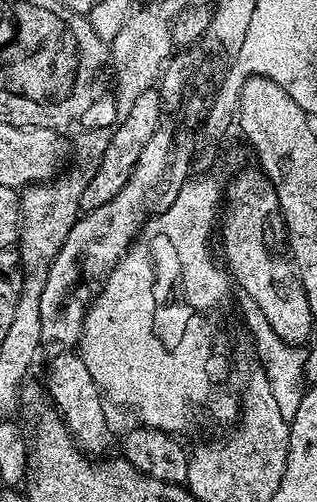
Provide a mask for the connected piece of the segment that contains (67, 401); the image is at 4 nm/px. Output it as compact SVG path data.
M66 347L50 361L50 374L44 382L45 392L52 402L54 409L62 416L62 421L67 425L74 440L87 455L106 455L111 452L110 444L114 437L110 434L110 421L106 418L106 409L102 406L104 393L92 375L88 367L84 367L84 359L81 352Z

